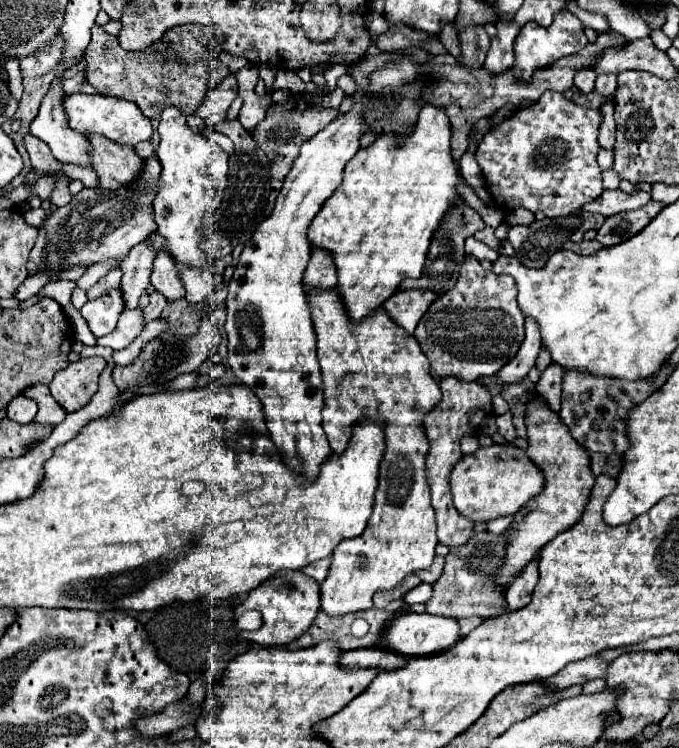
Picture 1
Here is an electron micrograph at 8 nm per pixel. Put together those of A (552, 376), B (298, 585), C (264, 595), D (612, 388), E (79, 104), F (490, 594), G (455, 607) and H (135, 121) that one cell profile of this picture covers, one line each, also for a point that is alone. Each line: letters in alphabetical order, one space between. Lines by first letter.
A
B C
D
E H
F G

